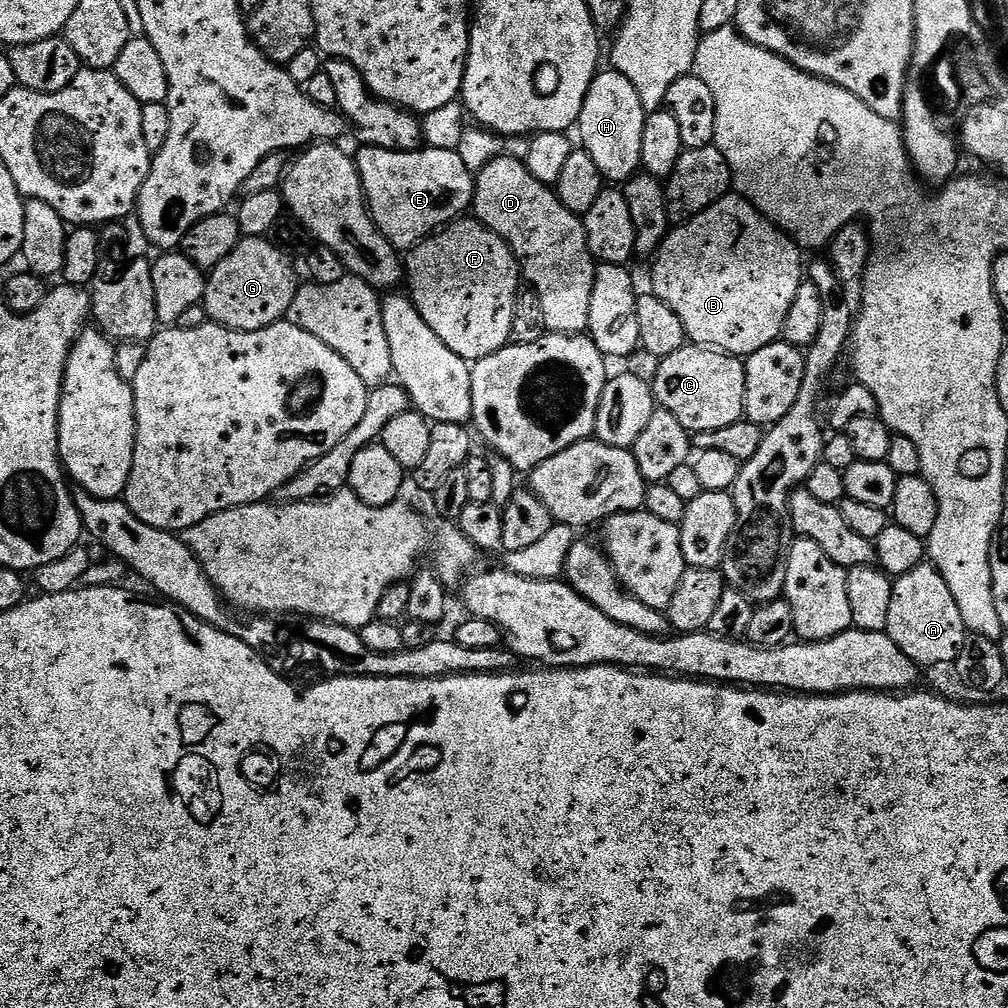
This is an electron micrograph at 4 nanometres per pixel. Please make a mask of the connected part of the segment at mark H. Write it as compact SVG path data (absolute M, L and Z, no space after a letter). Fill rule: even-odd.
M615 70L604 71L597 71L596 77L592 79L586 102L582 106L578 129L580 140L584 143L581 144L583 151L594 158L594 166L598 166L605 181L620 186L641 171L642 126L646 113L642 98L638 98L638 90L634 90L630 78Z

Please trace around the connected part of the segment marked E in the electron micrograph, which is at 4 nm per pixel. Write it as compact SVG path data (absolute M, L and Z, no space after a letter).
M364 146L359 149L360 153L355 153L354 159L356 162L356 169L360 171L360 181L364 187L364 198L368 206L369 212L372 214L372 221L378 226L381 234L388 237L388 241L392 243L397 250L411 250L417 244L428 239L429 236L441 231L445 226L461 219L465 215L464 212L473 207L476 198L476 181L474 174L466 166L466 162L462 162L462 158L457 152L450 150L438 150L437 148L425 147L423 150L414 152L396 152L393 148L373 148L371 146Z

